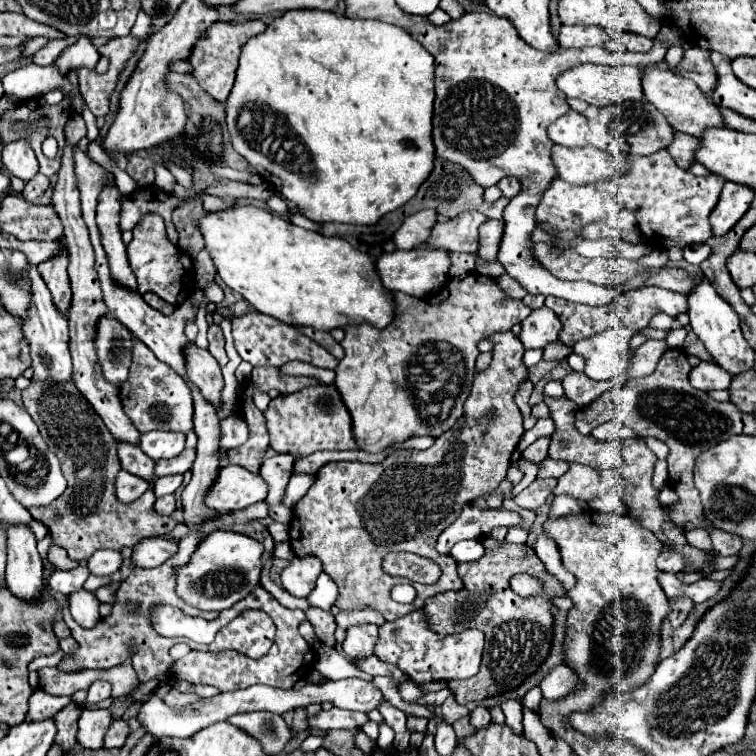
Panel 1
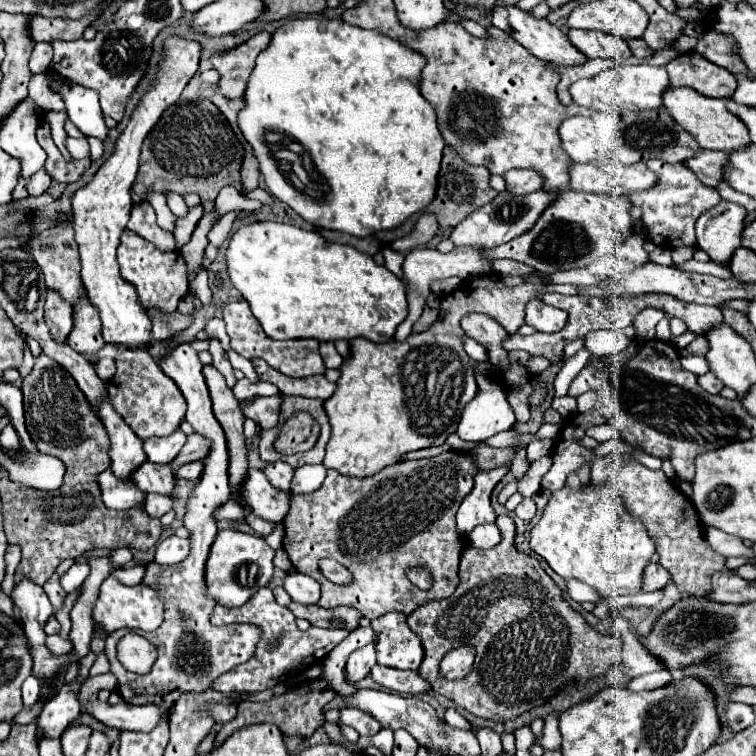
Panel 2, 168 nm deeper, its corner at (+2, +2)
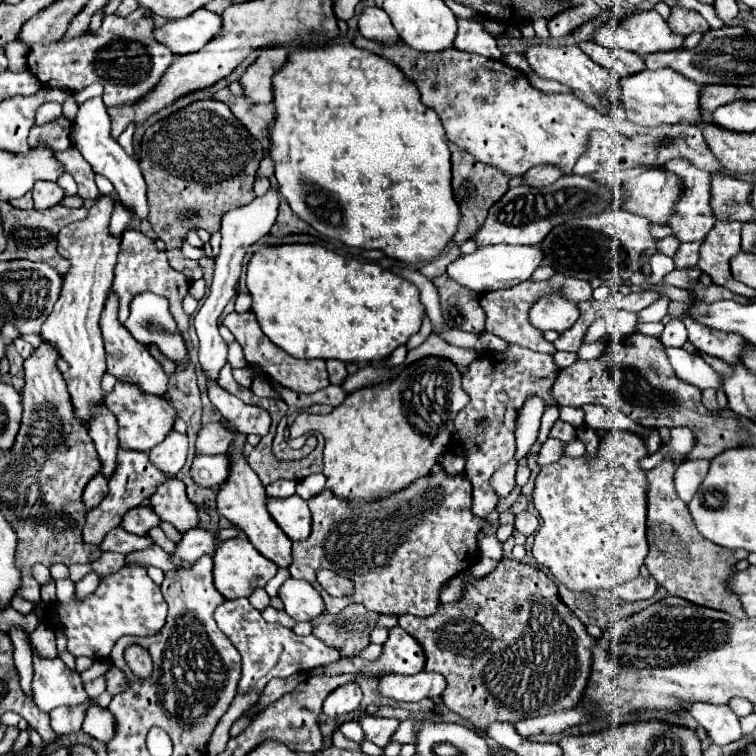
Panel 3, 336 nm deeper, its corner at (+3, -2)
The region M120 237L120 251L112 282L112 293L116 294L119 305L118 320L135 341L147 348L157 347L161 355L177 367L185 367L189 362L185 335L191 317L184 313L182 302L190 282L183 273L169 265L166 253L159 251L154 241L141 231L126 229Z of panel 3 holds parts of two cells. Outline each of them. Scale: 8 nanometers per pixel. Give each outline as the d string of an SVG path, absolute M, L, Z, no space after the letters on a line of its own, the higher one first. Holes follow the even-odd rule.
M126 229L122 233L120 251L117 256L117 262L114 269L114 278L112 282L112 293L116 294L118 300L117 317L121 324L127 320L130 313L130 302L133 297L139 293L151 292L161 295L169 301L170 312L173 314L174 320L177 322L178 329L181 334L186 335L190 325L190 316L184 313L182 308L183 298L189 291L190 282L187 277L175 271L165 255L164 251L159 251L154 241L147 235L143 235L141 231Z
M151 292L139 293L133 297L130 302L129 317L124 321L124 326L135 338L135 341L147 348L157 347L161 355L173 361L177 367L185 367L188 364L189 356L187 346L185 346L185 335L181 334L180 329L178 329L177 322L170 312L169 301L165 297Z

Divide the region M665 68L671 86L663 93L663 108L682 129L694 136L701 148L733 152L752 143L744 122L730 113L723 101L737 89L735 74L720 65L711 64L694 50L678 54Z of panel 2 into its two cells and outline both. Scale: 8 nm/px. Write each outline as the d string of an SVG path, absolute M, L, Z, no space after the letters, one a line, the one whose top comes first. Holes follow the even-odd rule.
M694 50L678 54L665 68L671 86L692 88L705 97L731 97L737 89L735 74L711 64Z
M670 86L664 91L662 100L663 108L666 108L670 117L693 135L701 148L733 152L752 143L746 125L726 109L723 98L705 97L692 88Z

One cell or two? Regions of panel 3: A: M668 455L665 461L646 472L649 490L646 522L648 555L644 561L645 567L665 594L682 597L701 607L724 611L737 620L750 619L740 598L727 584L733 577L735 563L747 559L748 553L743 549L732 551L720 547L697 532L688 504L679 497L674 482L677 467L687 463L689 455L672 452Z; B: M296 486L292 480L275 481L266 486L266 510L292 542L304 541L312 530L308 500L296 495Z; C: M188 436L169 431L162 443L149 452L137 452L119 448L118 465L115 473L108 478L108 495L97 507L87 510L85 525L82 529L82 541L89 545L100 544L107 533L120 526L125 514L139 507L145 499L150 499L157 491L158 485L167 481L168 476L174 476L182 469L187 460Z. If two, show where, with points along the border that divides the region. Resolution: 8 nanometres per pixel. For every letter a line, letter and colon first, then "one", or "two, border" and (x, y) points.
A: one
B: two, border (295, 494), (286, 497), (267, 498)
C: two, border (148, 452), (149, 459), (167, 476)

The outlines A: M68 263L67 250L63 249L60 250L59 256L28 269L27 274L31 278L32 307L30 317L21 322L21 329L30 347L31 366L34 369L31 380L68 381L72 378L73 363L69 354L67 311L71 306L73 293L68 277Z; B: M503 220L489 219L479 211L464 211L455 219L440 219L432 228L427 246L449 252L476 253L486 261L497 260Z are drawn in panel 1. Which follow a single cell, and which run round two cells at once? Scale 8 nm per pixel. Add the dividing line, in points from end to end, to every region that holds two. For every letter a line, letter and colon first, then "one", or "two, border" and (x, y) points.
A: two, border (37, 266), (37, 273), (47, 288), (52, 304), (61, 313), (66, 314)
B: two, border (489, 220), (486, 220), (478, 228), (477, 252)

